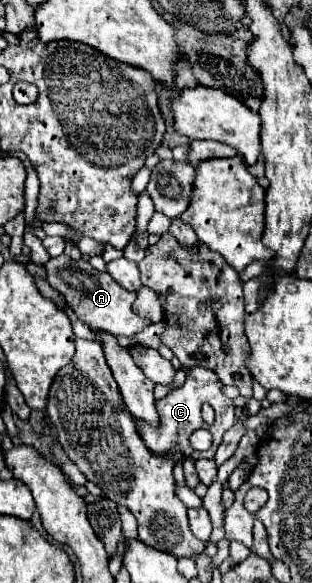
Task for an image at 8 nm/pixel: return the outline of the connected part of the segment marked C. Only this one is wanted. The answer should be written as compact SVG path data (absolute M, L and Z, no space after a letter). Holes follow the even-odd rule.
M197 366L197 368L191 368L187 372L187 380L181 388L169 392L165 398L157 400L155 402L155 408L159 412L159 424L153 426L153 424L147 424L145 420L141 418L135 418L135 426L137 426L137 432L139 436L143 438L145 446L157 454L157 456L167 456L171 452L171 448L179 448L185 456L191 456L193 460L197 458L213 458L215 456L215 450L223 438L223 434L235 424L235 414L233 414L233 400L229 400L223 392L221 392L221 382L217 380L215 372L211 372L209 368L203 368L203 366ZM203 404L211 404L213 410L215 410L215 422L211 426L207 426L201 418L201 406ZM197 428L209 428L209 432L213 434L213 444L207 452L197 452L189 446L189 436L193 434L193 430Z

